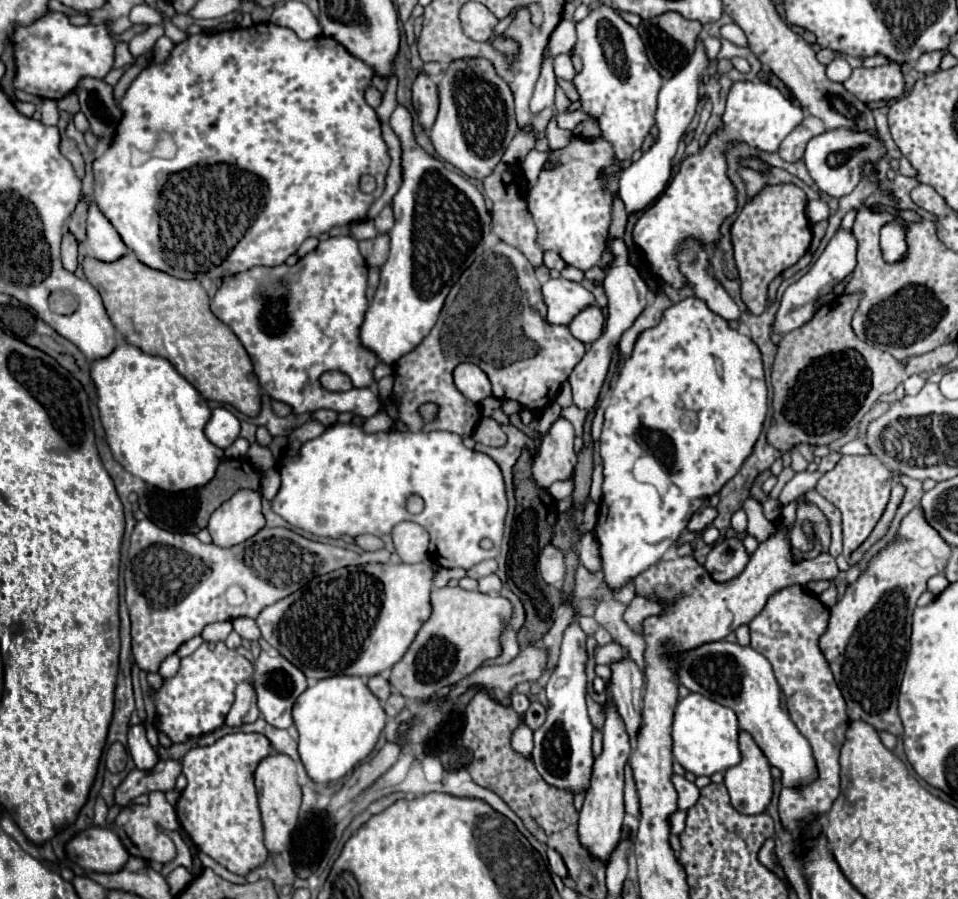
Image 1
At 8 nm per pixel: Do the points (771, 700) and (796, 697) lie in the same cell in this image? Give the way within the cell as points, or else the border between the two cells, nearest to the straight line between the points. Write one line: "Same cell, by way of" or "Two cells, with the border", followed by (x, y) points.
Two cells, with the border (750, 645), (753, 650), (763, 654), (771, 663), (784, 698)

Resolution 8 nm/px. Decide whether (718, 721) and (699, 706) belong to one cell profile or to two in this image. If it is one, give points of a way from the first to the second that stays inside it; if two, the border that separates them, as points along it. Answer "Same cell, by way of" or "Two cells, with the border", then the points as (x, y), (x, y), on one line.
Same cell, by way of (708, 715)

